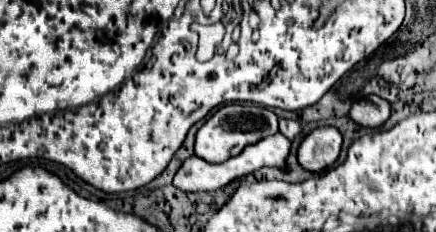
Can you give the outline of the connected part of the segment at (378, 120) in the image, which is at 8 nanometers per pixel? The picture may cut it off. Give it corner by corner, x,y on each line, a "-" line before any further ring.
370,98
354,100
348,116
356,124
360,124
360,126
378,128
378,126
382,126
388,120
388,116
390,116
390,104
384,98
376,98
376,104

